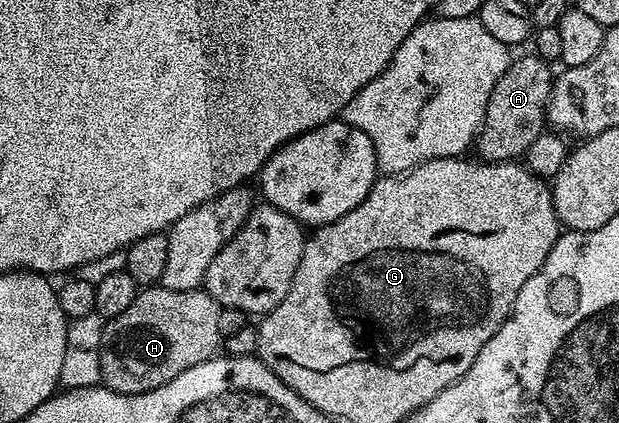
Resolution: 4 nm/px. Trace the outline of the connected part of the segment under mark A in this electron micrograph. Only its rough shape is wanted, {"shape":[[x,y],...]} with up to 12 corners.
{"shape":[[511,58],[488,97],[479,160],[525,156],[547,126],[551,64]]}

